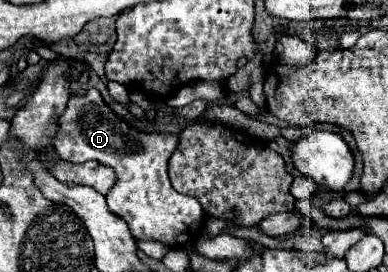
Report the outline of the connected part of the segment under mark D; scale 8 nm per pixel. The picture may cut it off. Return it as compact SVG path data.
M88 90L84 96L70 98L60 116L58 136L54 140L54 148L62 160L78 164L96 160L116 170L118 182L108 192L106 204L114 216L128 222L136 240L158 240L168 246L186 246L194 244L202 234L204 210L192 196L178 194L168 180L168 160L176 146L176 136L138 132L116 118L98 90Z

